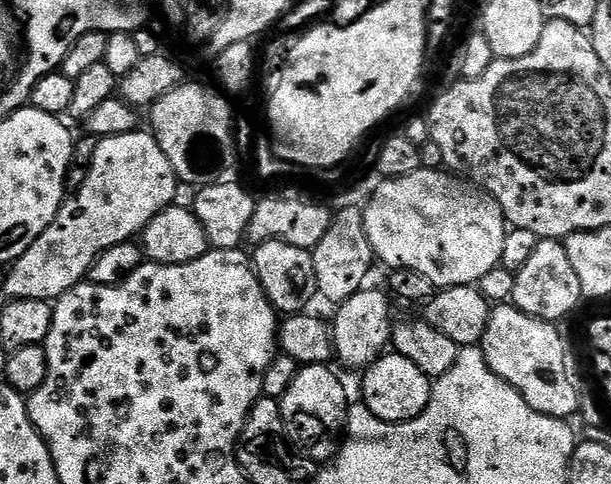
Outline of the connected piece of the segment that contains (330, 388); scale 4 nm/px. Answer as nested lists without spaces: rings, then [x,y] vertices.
[[[330,365],[300,366],[289,392],[279,399],[287,440],[296,454],[313,464],[327,464],[339,453],[341,435],[347,425],[347,390]]]

